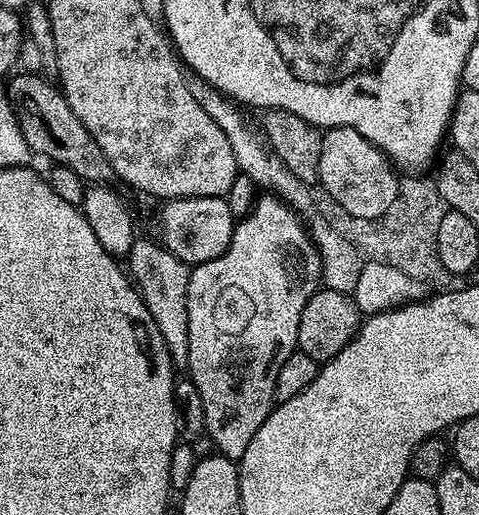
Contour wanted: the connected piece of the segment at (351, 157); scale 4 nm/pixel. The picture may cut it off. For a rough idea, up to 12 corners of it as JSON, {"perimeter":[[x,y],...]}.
{"perimeter":[[360,132],[322,135],[318,182],[346,214],[379,218],[400,174]]}

